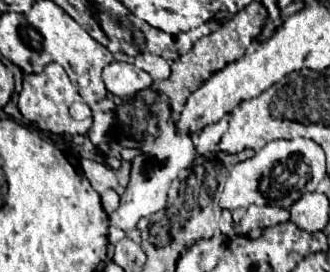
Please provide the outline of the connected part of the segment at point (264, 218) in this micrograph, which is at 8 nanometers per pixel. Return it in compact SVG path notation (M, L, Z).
M247 207L243 219L239 221L239 227L247 235L253 229L265 229L269 225L277 225L287 219L289 219L289 213L279 207Z

